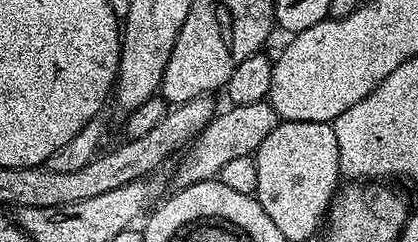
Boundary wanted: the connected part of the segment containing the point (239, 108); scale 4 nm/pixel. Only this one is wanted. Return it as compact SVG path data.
M269 102L252 105L230 105L227 111L219 110L212 122L189 144L190 152L178 163L174 171L174 187L181 189L188 185L196 185L200 181L208 181L217 177L225 163L235 157L248 157L257 152L258 146L276 129L279 117L270 107Z

